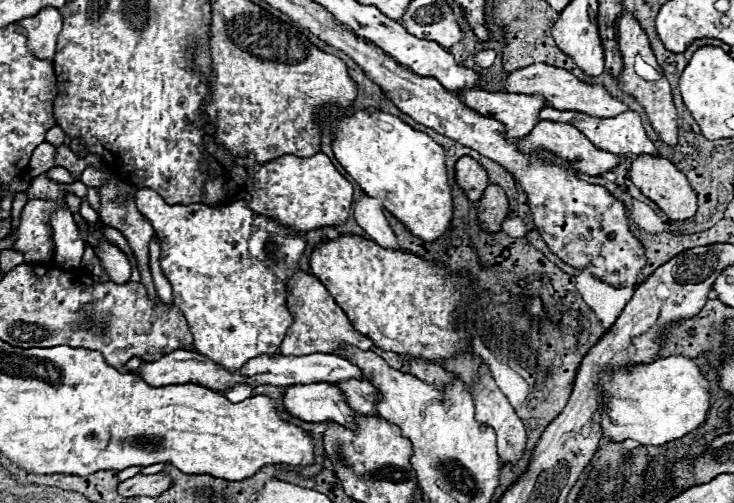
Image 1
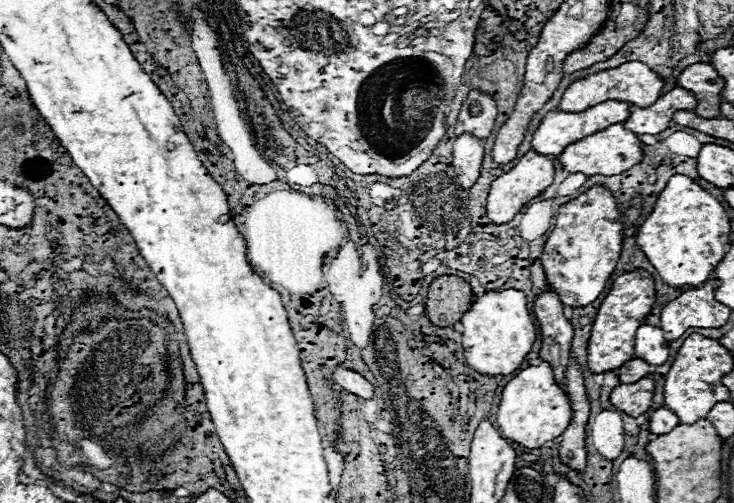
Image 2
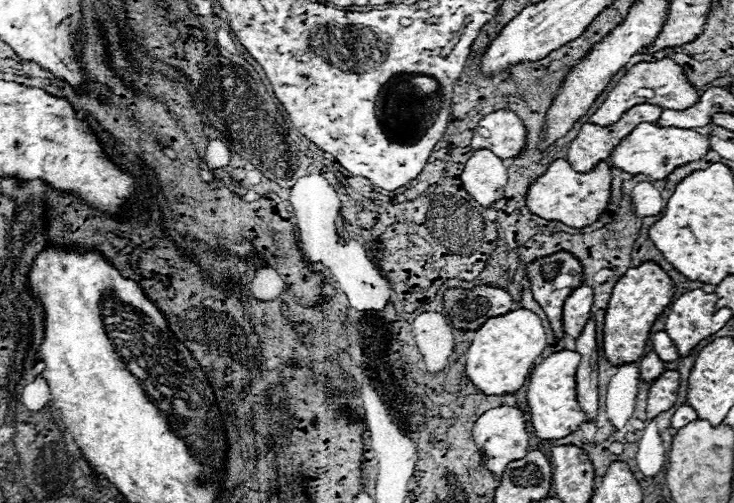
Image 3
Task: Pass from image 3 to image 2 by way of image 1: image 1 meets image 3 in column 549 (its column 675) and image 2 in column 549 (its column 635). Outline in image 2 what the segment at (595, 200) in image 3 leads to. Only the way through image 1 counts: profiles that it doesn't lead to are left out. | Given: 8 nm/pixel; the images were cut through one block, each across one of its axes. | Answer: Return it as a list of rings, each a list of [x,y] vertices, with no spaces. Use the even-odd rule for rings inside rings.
[[[534,150],[526,152],[510,172],[498,176],[490,184],[490,192],[488,192],[488,198],[486,198],[486,218],[492,224],[506,224],[506,222],[510,222],[516,216],[516,212],[520,212],[520,208],[528,200],[532,200],[534,196],[538,196],[544,188],[548,188],[552,184],[552,178],[554,178],[552,160],[548,160],[546,156],[542,156],[542,154],[534,152]]]

